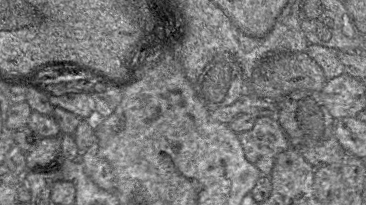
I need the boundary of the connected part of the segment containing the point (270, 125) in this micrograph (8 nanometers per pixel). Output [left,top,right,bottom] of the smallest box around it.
[238,117,291,176]

